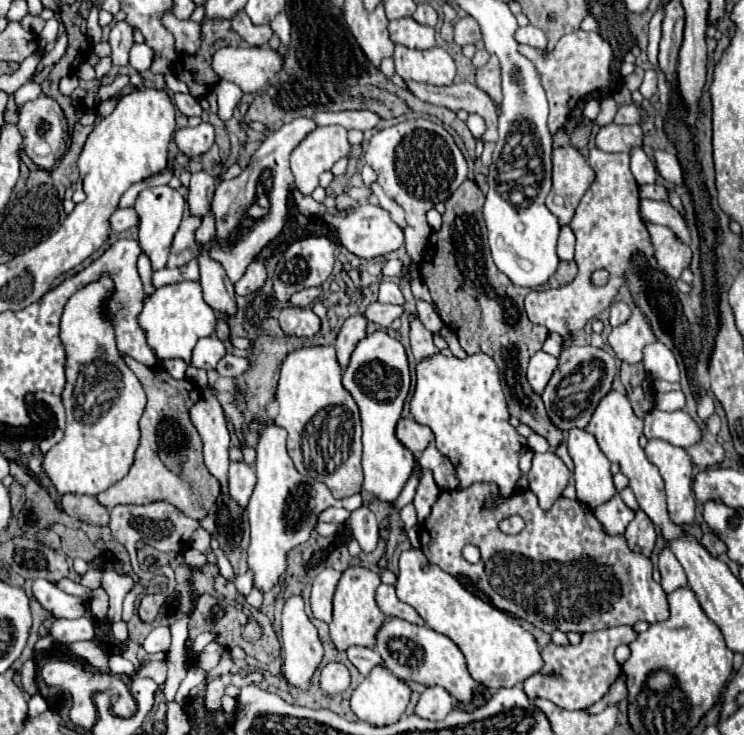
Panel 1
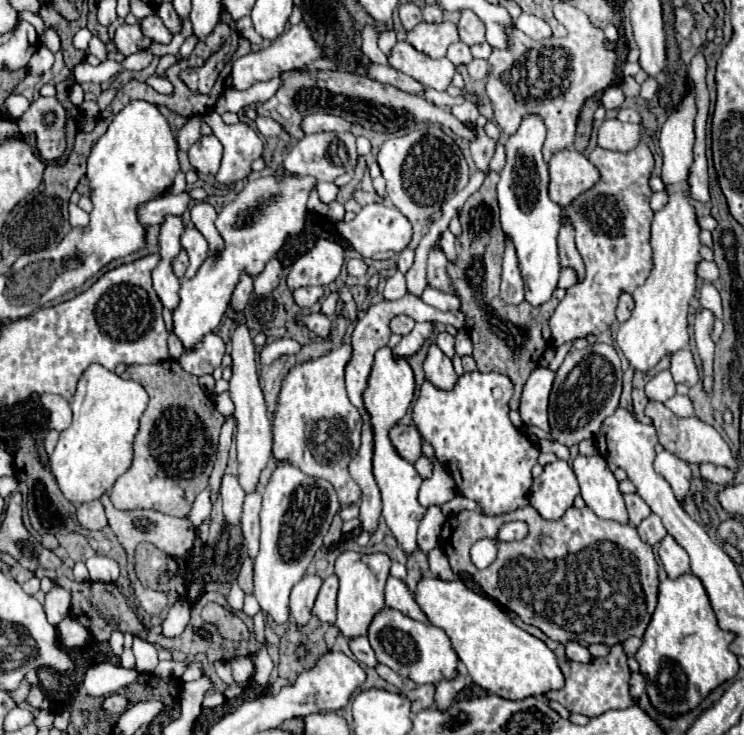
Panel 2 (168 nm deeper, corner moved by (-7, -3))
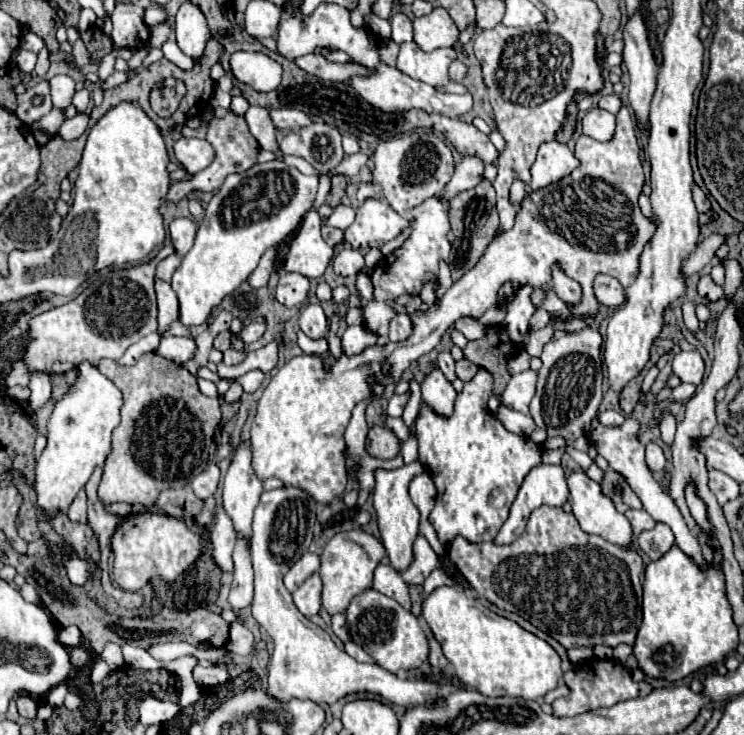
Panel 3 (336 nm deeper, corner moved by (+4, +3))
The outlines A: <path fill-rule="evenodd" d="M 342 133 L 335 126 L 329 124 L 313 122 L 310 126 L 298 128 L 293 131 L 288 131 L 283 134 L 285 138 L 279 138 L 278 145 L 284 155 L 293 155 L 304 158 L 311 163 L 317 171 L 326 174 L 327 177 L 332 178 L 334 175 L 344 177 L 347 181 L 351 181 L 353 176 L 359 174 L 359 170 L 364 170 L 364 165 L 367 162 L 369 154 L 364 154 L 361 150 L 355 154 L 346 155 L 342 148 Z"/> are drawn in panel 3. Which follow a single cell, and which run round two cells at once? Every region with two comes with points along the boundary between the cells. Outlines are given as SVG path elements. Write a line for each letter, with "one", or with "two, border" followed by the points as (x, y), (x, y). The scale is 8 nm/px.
A: two, border (345, 154), (332, 170), (325, 173)

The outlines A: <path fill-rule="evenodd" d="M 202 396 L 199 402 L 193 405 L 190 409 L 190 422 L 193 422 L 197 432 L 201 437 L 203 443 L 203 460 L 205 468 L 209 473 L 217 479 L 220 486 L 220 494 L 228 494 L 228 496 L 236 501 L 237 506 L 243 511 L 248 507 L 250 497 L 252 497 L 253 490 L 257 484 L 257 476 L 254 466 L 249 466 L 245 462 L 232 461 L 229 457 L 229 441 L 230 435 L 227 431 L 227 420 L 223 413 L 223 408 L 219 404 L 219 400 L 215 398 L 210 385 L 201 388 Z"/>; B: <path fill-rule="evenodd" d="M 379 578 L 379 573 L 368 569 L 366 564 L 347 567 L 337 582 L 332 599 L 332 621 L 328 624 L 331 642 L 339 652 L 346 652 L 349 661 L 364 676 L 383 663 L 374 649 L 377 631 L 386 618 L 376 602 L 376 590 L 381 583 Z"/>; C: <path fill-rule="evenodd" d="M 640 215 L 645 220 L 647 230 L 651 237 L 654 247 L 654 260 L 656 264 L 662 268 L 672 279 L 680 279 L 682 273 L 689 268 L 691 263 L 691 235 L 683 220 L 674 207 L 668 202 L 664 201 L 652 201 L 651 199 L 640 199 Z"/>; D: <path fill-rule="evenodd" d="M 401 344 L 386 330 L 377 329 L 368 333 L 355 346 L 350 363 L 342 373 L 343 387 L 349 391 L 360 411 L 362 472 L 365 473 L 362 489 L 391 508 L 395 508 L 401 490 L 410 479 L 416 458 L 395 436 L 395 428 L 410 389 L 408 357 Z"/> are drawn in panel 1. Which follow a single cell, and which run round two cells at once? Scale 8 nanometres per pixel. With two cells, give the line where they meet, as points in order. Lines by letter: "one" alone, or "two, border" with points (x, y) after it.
A: two, border (230, 460), (227, 472), (228, 493)
B: two, border (373, 648), (353, 644), (346, 649), (346, 652)
C: two, border (646, 222), (666, 226), (688, 246)
D: one

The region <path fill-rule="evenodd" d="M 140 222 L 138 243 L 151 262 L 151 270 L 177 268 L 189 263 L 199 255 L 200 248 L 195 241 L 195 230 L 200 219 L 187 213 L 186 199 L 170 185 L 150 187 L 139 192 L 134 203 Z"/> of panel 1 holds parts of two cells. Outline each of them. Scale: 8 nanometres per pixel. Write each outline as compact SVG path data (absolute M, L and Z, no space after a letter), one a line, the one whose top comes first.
M169 184L161 185L140 191L135 200L134 208L140 217L138 243L142 252L150 259L151 270L155 272L166 268L174 235L187 213L186 199L178 190L172 189Z
M186 214L183 217L171 244L166 268L181 267L199 255L200 248L195 241L195 230L199 224L200 219L194 215Z

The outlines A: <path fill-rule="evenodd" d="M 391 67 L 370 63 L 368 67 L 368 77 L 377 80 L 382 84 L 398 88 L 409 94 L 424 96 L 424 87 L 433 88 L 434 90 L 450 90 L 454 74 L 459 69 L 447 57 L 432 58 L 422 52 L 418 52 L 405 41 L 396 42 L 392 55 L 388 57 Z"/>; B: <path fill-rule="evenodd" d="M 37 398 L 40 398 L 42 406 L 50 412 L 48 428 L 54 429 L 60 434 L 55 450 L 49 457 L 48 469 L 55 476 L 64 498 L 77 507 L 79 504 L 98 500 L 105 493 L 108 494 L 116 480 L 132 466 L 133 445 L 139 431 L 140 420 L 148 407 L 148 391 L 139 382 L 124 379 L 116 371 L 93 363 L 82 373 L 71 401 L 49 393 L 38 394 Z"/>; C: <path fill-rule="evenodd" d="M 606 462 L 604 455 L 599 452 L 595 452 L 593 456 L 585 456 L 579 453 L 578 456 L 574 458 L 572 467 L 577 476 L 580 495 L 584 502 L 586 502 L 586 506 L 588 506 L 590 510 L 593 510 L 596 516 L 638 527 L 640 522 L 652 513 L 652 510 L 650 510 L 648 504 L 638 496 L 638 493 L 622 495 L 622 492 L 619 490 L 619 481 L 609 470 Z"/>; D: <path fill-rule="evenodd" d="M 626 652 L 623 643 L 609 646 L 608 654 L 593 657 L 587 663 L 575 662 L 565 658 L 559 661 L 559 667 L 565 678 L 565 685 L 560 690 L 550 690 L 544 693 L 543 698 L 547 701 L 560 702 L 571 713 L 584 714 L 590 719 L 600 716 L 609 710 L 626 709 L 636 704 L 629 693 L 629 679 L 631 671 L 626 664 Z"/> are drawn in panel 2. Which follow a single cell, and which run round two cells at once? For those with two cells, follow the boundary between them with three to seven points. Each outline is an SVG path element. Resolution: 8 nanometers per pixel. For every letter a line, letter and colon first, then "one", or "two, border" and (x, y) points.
A: two, border (390, 67), (410, 75), (424, 86)
B: two, border (69, 401), (72, 419), (70, 424), (59, 433)
C: two, border (623, 495), (622, 498), (629, 523)
D: one

